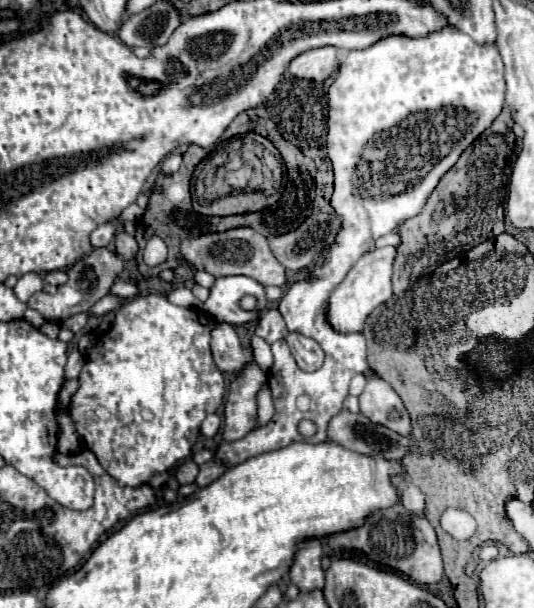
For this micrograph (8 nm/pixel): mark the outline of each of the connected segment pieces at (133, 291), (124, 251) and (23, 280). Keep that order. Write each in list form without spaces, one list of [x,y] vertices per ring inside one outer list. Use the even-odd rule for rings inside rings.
[[[115,282],[113,288],[111,288],[111,294],[117,294],[117,296],[123,296],[123,298],[131,300],[131,298],[135,298],[139,294],[139,290],[131,282]]]
[[[119,232],[115,236],[115,246],[117,246],[117,254],[121,254],[125,262],[135,260],[135,256],[137,256],[137,242],[135,242],[133,236],[129,236],[125,232]]]
[[[25,274],[25,276],[19,278],[19,282],[13,290],[15,290],[15,294],[21,302],[27,302],[35,292],[43,290],[43,286],[45,286],[45,282],[39,274]]]

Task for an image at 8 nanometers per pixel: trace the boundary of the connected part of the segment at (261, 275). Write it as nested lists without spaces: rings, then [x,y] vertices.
[[[233,228],[225,232],[215,232],[215,234],[187,236],[181,240],[181,256],[195,270],[205,270],[213,274],[215,278],[243,274],[243,276],[249,276],[261,282],[263,286],[285,286],[287,284],[285,268],[271,254],[267,246],[267,238],[257,234],[253,228]]]

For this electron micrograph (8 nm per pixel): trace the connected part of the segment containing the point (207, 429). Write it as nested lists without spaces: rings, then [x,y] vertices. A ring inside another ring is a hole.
[[[209,414],[209,416],[205,418],[205,422],[201,424],[201,434],[205,434],[205,436],[215,436],[217,430],[219,430],[219,426],[221,426],[221,418],[219,418],[217,414]]]

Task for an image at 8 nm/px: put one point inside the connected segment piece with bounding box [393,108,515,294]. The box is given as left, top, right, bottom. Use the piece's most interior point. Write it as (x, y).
(466, 208)

